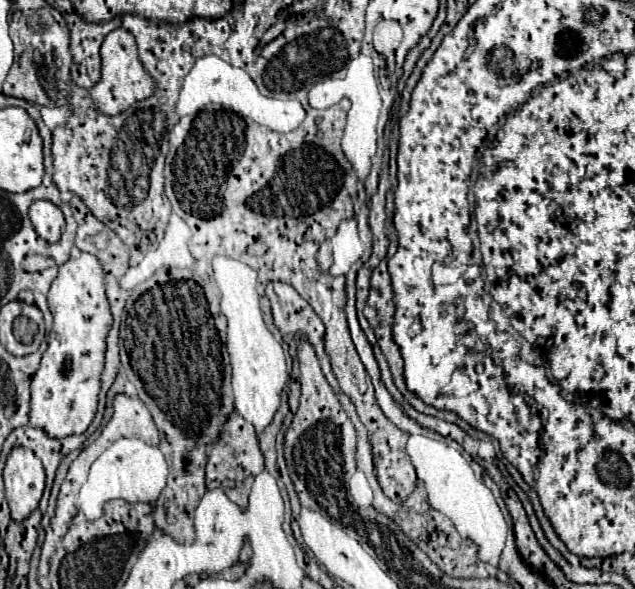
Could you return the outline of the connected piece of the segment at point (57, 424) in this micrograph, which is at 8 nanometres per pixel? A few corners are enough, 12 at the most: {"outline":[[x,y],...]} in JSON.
{"outline":[[79,254],[47,294],[57,336],[29,426],[83,434],[113,324],[101,262]]}

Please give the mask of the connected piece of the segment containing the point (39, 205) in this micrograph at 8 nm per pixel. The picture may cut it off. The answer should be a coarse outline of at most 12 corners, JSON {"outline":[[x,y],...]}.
{"outline":[[53,202],[29,208],[35,232],[49,244],[61,238],[65,220]]}

